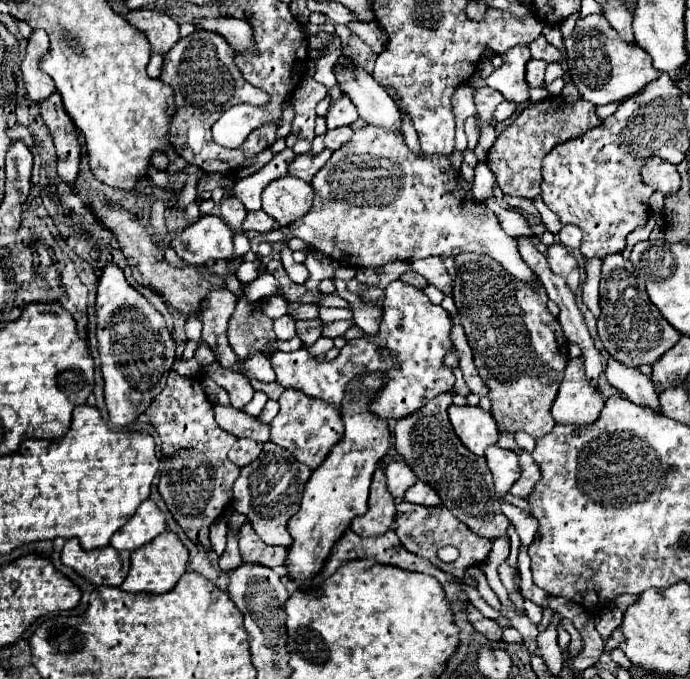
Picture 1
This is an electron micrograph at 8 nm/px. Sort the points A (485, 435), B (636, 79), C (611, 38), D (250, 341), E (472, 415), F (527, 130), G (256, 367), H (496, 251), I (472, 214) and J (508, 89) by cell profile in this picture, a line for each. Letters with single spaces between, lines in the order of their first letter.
A E
B C
D
F
G
H I
J

